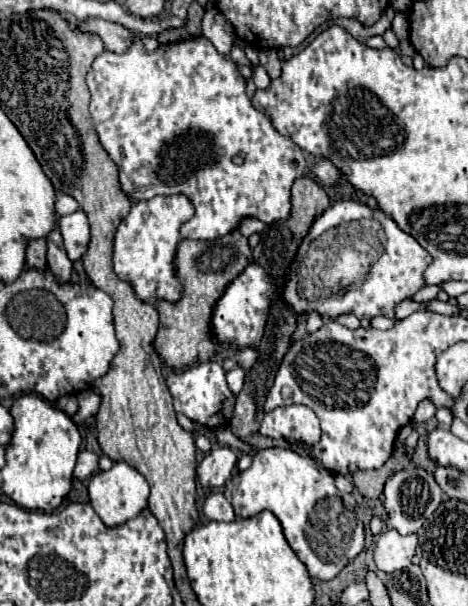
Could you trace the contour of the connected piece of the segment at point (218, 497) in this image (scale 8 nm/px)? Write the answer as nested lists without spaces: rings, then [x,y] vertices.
[[[213,492],[211,496],[207,496],[207,500],[203,502],[203,514],[209,520],[223,520],[223,522],[235,520],[233,506],[227,502],[223,492]]]

